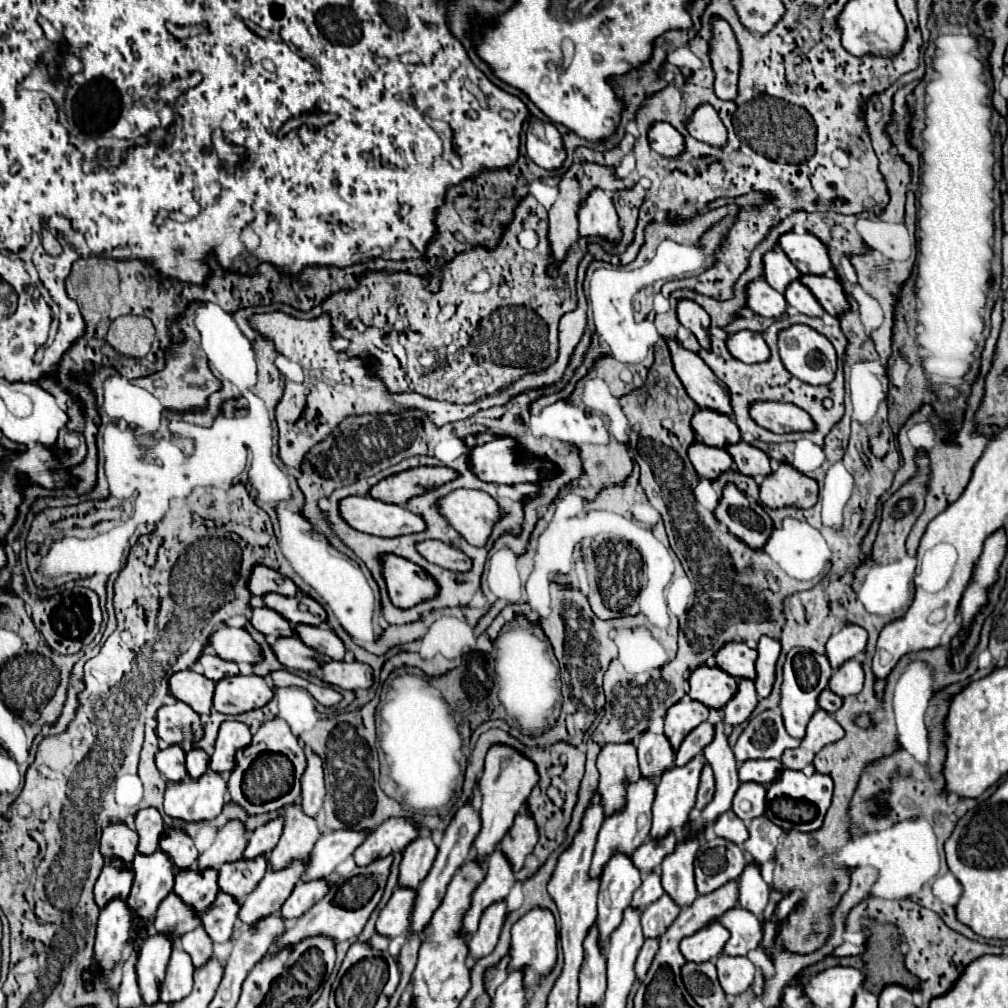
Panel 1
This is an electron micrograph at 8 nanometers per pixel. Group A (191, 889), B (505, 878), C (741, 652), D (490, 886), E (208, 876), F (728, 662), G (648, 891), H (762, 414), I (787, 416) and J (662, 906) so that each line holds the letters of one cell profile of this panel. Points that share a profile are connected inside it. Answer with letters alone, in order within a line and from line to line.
A E
B D
C F
G
H I
J

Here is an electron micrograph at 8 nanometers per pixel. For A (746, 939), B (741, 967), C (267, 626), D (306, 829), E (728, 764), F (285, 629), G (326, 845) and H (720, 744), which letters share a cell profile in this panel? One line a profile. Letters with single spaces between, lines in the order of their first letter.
A
B
C F
D
E H
G

